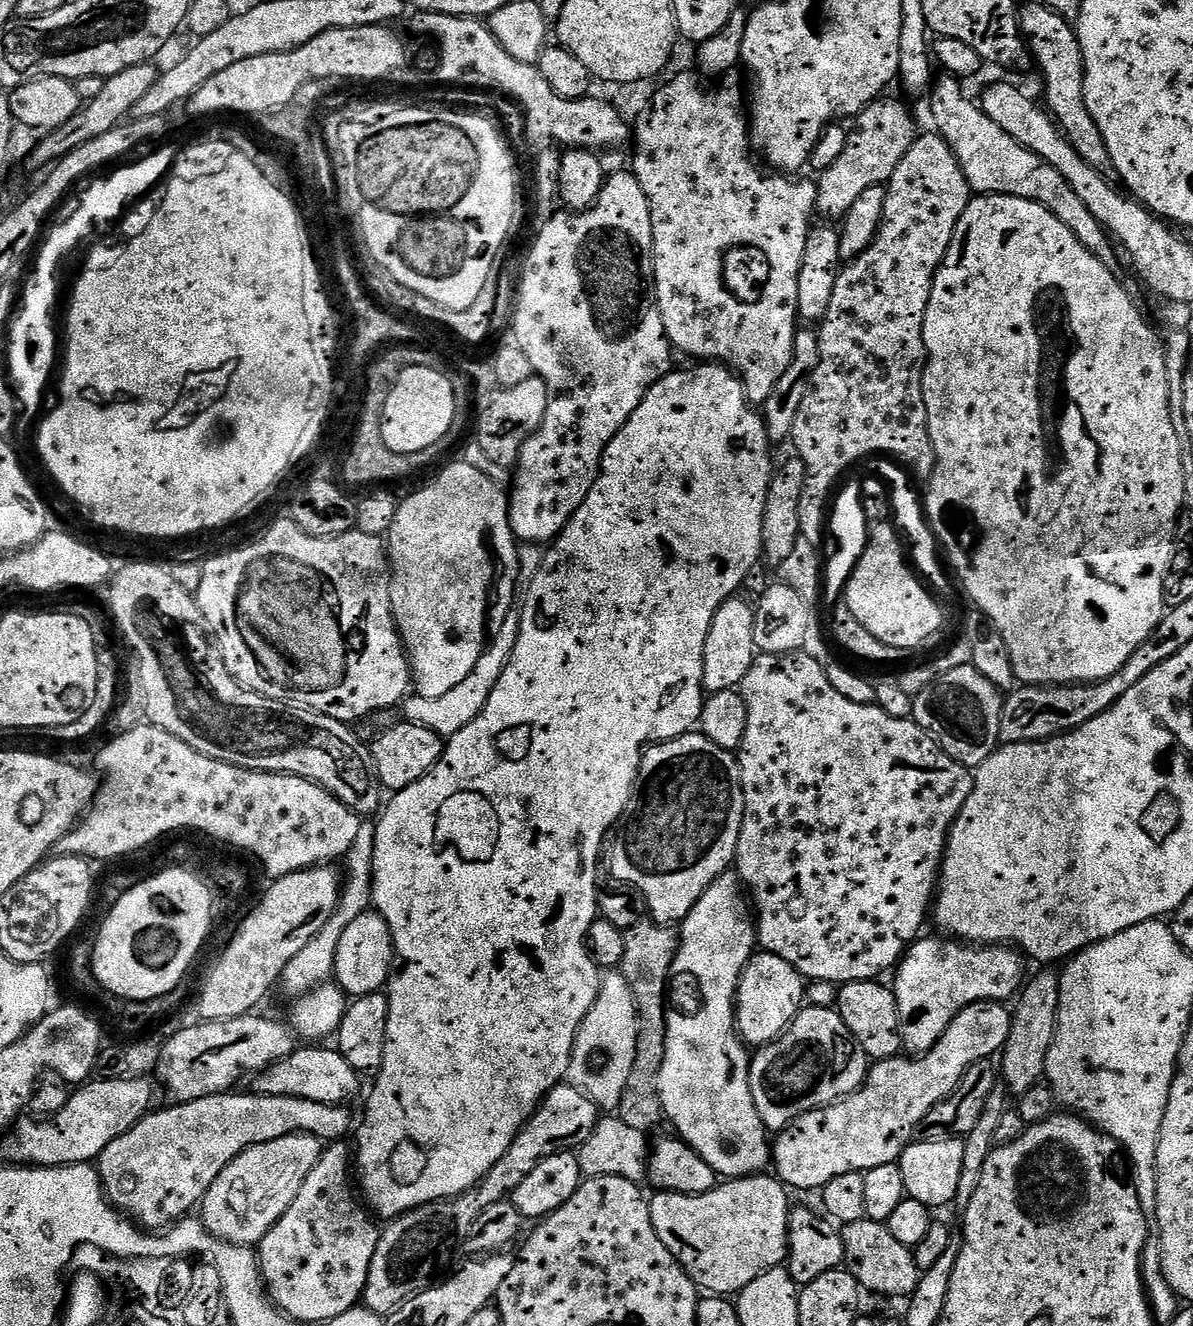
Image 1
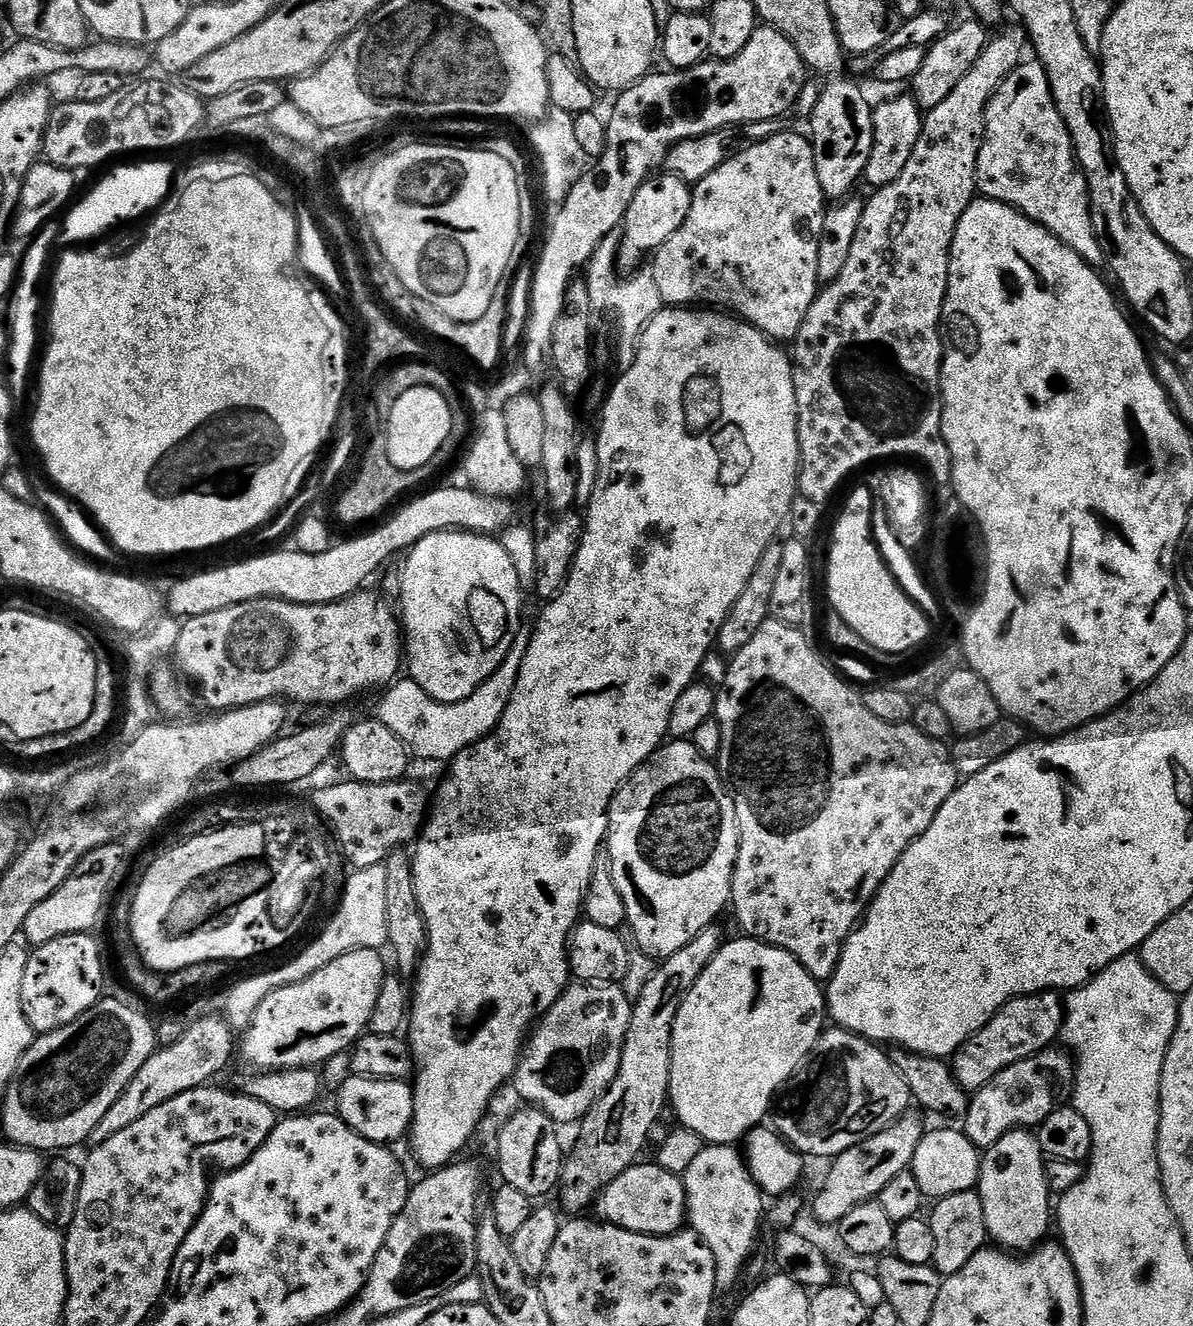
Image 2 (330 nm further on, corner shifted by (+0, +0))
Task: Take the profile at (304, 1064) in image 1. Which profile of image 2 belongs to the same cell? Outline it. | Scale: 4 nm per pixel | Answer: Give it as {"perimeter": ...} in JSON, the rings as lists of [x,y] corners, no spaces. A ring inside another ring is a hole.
{"perimeter":[[[349,1076],[346,1082],[334,1094],[336,1100],[335,1111],[341,1120],[350,1126],[362,1138],[375,1144],[385,1146],[395,1145],[395,1140],[400,1140],[409,1135],[414,1118],[414,1098],[412,1097],[413,1085],[402,1080],[375,1080],[365,1076]]]}

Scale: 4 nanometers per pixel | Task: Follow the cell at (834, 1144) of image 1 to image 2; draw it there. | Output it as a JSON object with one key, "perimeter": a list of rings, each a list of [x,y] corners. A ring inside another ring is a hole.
{"perimeter":[[[1055,991],[1035,992],[1033,996],[1019,996],[1008,1004],[978,1034],[974,1034],[951,1057],[950,1067],[965,1092],[978,1091],[999,1072],[1022,1062],[1044,1049],[1053,1047],[1061,1035],[1064,1021],[1064,1000]]]}

